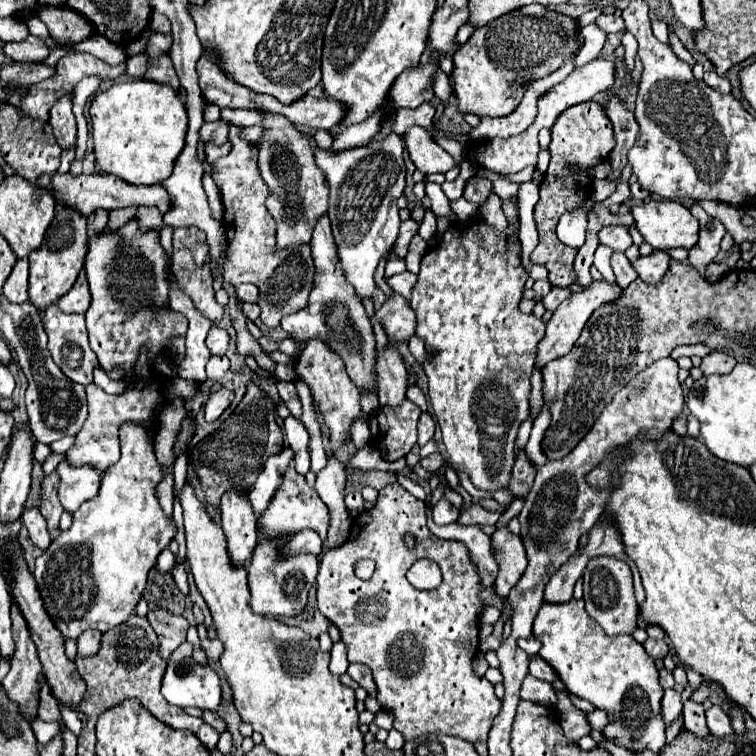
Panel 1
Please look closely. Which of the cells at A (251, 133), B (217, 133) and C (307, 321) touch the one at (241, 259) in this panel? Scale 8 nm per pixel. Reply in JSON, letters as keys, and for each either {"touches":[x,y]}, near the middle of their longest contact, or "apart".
{"A":{"touches":[245,139]},"B":{"touches":[228,130]},"C":{"touches":[311,288]}}

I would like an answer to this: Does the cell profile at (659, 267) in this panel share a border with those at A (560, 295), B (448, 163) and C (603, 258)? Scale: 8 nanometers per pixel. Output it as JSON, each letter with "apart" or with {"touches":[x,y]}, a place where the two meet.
{"A":"apart","B":"apart","C":"apart"}

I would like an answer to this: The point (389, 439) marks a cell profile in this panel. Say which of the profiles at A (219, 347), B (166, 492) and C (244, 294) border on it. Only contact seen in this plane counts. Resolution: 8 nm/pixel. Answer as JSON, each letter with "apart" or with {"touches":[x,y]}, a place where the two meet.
{"A":"apart","B":"apart","C":"apart"}

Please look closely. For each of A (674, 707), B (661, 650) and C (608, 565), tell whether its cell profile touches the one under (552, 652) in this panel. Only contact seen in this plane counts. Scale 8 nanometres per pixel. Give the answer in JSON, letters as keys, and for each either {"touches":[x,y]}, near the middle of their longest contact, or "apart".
{"A":{"touches":[660,710]},"B":{"touches":[647,652]},"C":{"touches":[599,623]}}

